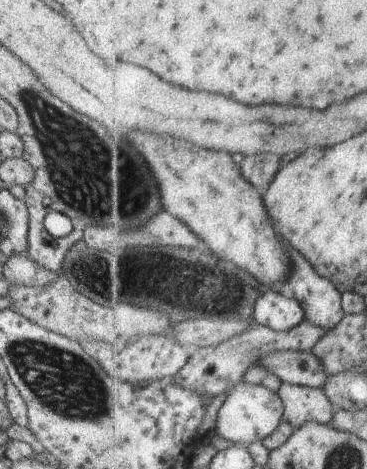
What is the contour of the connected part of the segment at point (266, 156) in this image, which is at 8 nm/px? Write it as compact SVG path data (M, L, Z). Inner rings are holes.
M266 150L251 152L249 155L245 155L241 170L243 171L243 176L258 191L266 193L269 185L276 177L276 173L284 167L282 163L282 155L278 152Z

